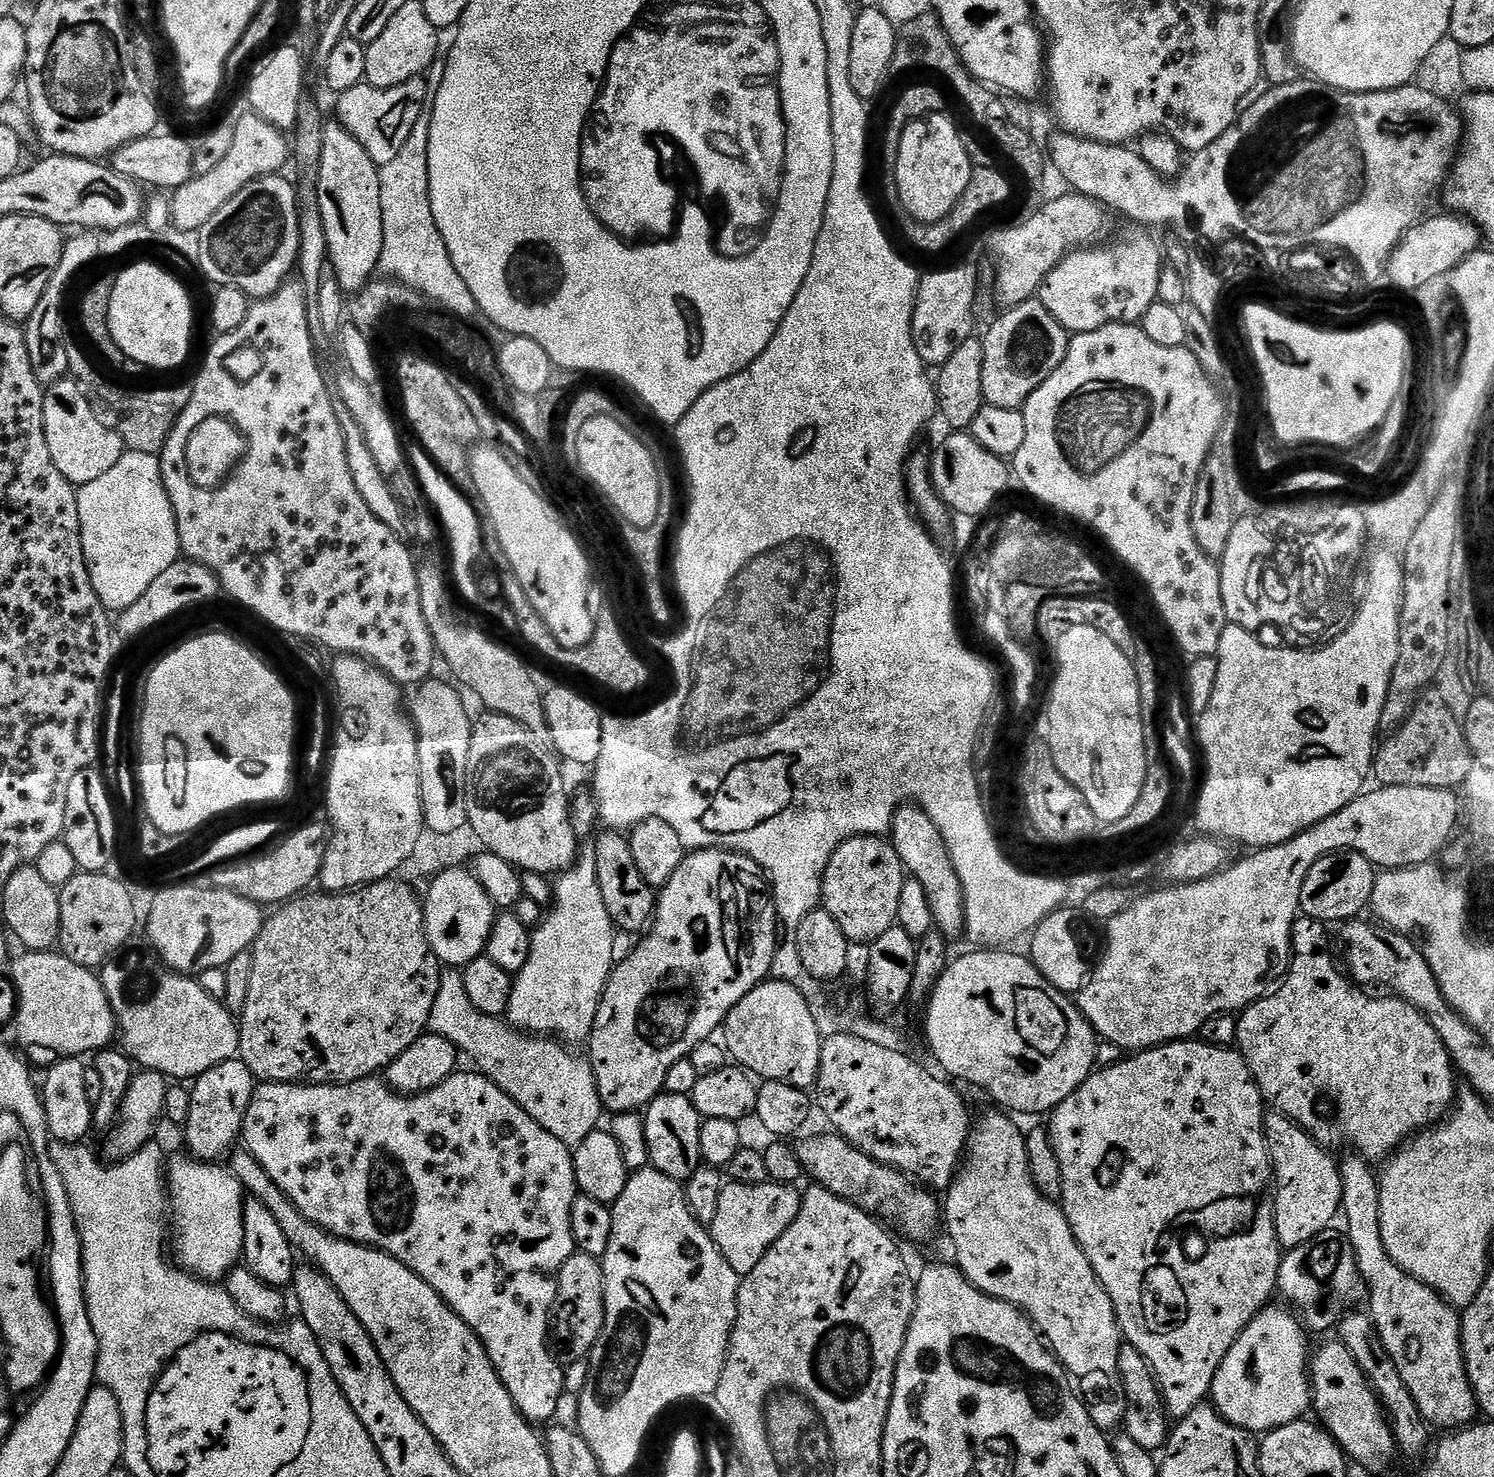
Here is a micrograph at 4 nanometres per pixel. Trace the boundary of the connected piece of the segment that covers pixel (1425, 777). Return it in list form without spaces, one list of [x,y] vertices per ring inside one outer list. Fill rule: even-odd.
[[[1435,690],[1423,693],[1417,700],[1415,708],[1404,723],[1387,737],[1388,741],[1381,743],[1374,757],[1374,776],[1384,786],[1426,786],[1427,788],[1459,789],[1459,784],[1468,780],[1468,775],[1474,769],[1472,751],[1464,741],[1464,726],[1454,713],[1448,709],[1444,696]]]

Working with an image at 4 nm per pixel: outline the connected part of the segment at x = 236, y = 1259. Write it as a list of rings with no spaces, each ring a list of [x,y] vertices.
[[[183,1155],[173,1164],[171,1161],[166,1168],[170,1228],[174,1236],[176,1232],[175,1259],[185,1272],[201,1280],[220,1282],[241,1263],[244,1254],[243,1210],[246,1193],[227,1167]]]

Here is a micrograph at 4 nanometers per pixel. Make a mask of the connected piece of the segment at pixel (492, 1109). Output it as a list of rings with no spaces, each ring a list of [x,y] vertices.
[[[457,1070],[453,1072],[450,1078],[446,1078],[446,1082],[434,1086],[434,1090],[423,1092],[417,1096],[401,1096],[399,1092],[388,1087],[387,1083],[380,1078],[355,1080],[349,1084],[310,1084],[304,1082],[273,1084],[271,1082],[260,1082],[255,1085],[250,1098],[250,1106],[246,1110],[242,1144],[247,1151],[252,1153],[254,1158],[258,1158],[258,1162],[262,1162],[266,1174],[270,1174],[270,1178],[274,1178],[274,1182],[283,1190],[286,1198],[290,1198],[290,1202],[294,1202],[294,1206],[298,1206],[298,1210],[302,1210],[302,1214],[306,1214],[306,1218],[310,1222],[322,1226],[327,1232],[333,1232],[335,1236],[341,1236],[347,1240],[356,1240],[360,1244],[367,1244],[373,1248],[389,1252],[391,1256],[398,1258],[398,1262],[402,1262],[407,1268],[414,1270],[414,1274],[418,1274],[423,1278],[455,1310],[458,1318],[462,1318],[462,1322],[466,1322],[466,1326],[470,1326],[478,1334],[478,1338],[484,1343],[484,1348],[488,1351],[488,1357],[502,1382],[502,1386],[506,1386],[514,1406],[522,1413],[525,1420],[536,1426],[541,1426],[540,1424],[544,1423],[544,1425],[547,1425],[556,1415],[558,1398],[562,1398],[562,1394],[566,1391],[564,1387],[564,1368],[561,1367],[557,1357],[550,1351],[550,1317],[556,1303],[556,1280],[560,1277],[560,1267],[571,1258],[573,1252],[577,1251],[574,1234],[572,1233],[572,1207],[578,1195],[576,1171],[572,1161],[574,1152],[568,1145],[558,1142],[558,1138],[554,1138],[554,1134],[550,1134],[550,1130],[546,1130],[541,1124],[534,1122],[534,1118],[530,1118],[530,1114],[526,1114],[526,1110],[522,1110],[522,1106],[518,1106],[518,1102],[514,1102],[514,1098],[506,1095],[493,1080],[481,1076],[479,1071],[471,1071]]]

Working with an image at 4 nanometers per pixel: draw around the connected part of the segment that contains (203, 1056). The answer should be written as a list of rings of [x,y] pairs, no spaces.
[[[127,952],[109,960],[99,977],[116,1016],[119,1043],[124,1043],[121,1045],[129,1060],[141,1069],[161,1072],[173,1081],[192,1082],[197,1076],[206,1074],[206,1070],[227,1060],[237,1059],[240,1050],[240,1029],[237,1021],[221,1001],[210,998],[210,994],[202,990],[199,979],[183,972],[172,971],[155,955],[143,956],[140,952]]]

